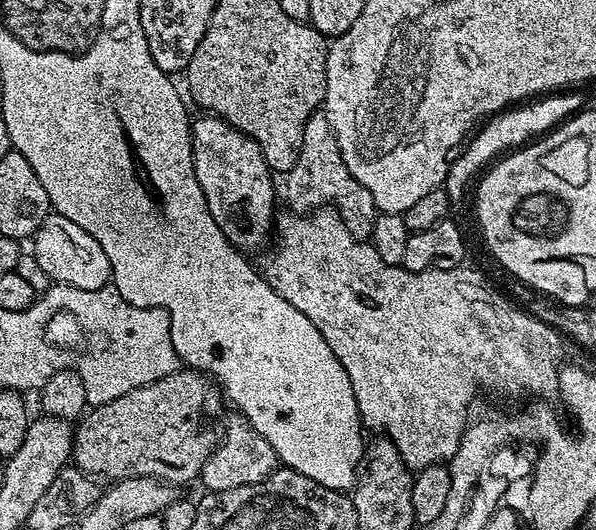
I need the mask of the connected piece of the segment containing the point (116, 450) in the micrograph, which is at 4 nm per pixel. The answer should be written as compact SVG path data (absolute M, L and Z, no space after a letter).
M177 368L170 376L154 380L118 400L93 406L79 419L72 439L71 461L77 470L89 476L105 474L108 480L121 478L158 478L161 482L181 484L195 479L208 457L218 445L218 434L208 427L208 421L225 413L226 399L219 386L199 370Z

